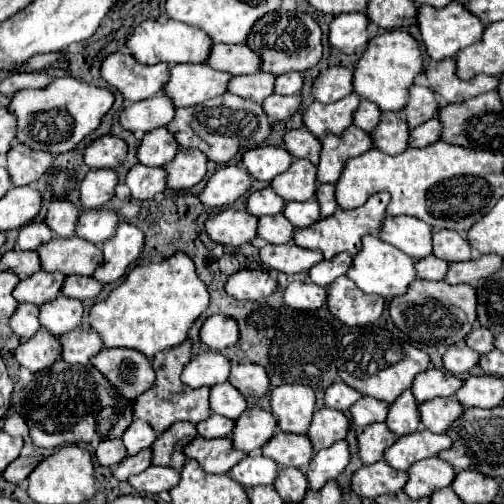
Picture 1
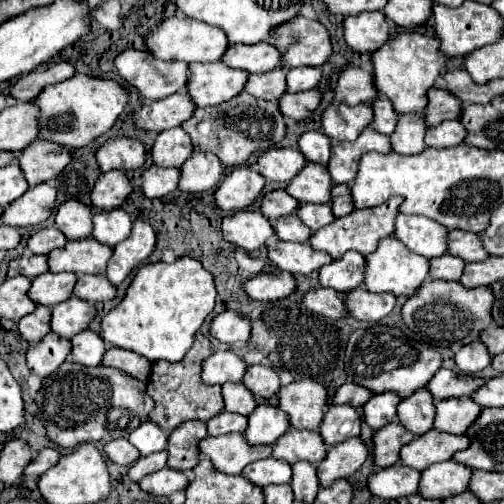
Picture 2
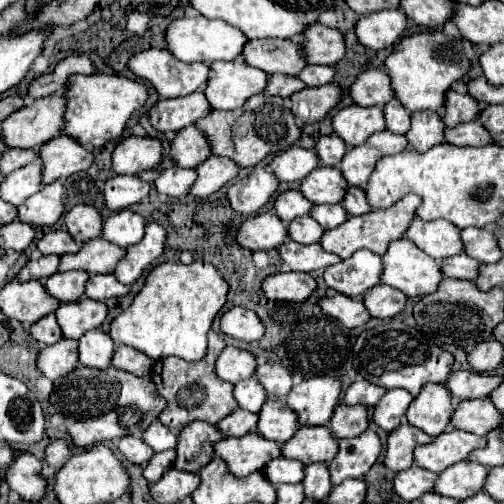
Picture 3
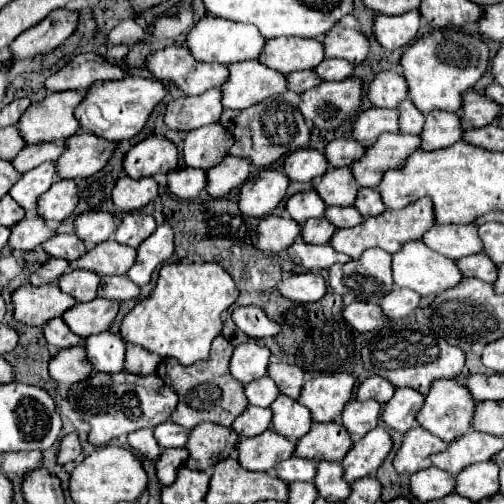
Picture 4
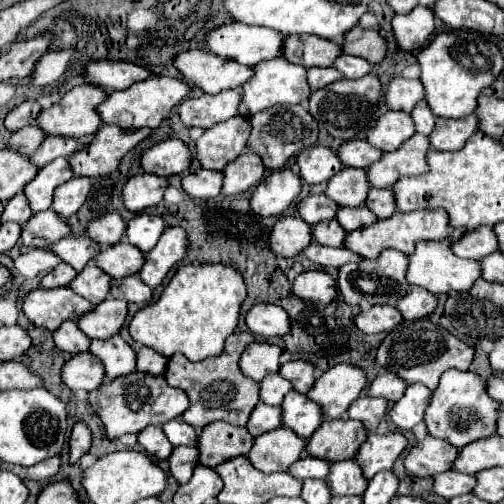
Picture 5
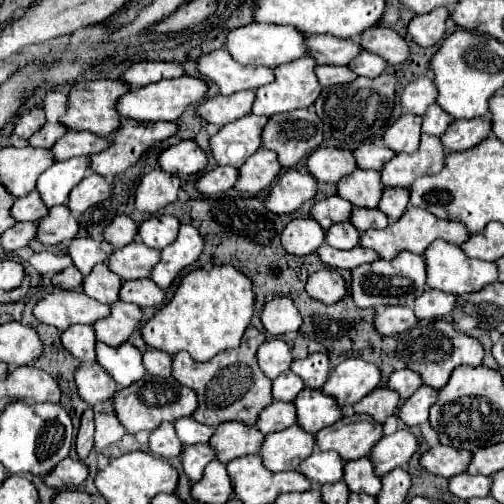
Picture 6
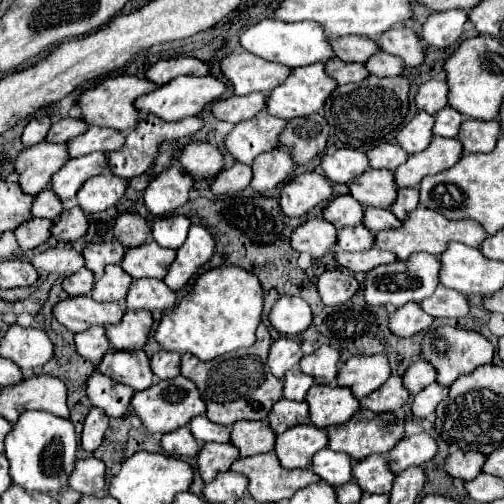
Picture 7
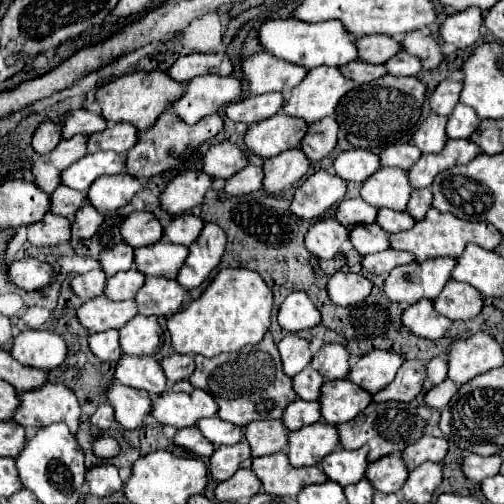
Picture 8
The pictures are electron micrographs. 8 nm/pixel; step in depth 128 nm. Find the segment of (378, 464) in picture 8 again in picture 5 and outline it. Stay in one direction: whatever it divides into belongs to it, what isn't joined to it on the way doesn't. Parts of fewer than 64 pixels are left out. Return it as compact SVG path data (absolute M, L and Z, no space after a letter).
M344 460L344 462L332 464L326 480L328 480L334 496L344 496L344 494L360 496L360 494L364 494L364 488L368 486L368 480L364 478L362 470L358 468L358 464L354 460Z

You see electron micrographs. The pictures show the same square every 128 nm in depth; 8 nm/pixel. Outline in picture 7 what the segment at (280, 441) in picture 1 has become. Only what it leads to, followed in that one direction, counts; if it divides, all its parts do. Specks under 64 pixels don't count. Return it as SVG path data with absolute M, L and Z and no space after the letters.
M360 408L350 418L350 422L328 428L328 438L330 438L328 448L336 452L346 452L354 460L364 460L370 454L386 454L404 438L404 422L406 418L404 416L398 418L396 412L372 412L372 410Z

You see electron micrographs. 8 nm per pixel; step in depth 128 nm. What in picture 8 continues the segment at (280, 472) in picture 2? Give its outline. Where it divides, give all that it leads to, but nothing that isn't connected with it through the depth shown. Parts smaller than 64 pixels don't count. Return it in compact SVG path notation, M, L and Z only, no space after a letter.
M368 448L360 450L334 450L330 456L326 456L320 466L326 472L326 476L340 486L358 484L364 478L364 470L368 468Z

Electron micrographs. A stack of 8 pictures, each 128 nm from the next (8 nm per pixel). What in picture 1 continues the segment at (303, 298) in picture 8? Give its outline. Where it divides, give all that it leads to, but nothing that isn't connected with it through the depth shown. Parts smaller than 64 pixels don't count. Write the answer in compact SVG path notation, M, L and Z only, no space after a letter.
M222 314L210 316L202 330L200 330L200 340L210 348L210 350L224 350L228 346L234 346L240 340L238 324L234 318L226 318Z

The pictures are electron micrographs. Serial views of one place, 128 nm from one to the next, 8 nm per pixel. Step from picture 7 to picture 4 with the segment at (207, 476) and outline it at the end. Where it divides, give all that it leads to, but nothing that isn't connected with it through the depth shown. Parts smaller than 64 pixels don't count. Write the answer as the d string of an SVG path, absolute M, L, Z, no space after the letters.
M166 448L158 460L156 474L162 486L170 486L176 480L176 474L182 466L186 466L188 450L186 448Z

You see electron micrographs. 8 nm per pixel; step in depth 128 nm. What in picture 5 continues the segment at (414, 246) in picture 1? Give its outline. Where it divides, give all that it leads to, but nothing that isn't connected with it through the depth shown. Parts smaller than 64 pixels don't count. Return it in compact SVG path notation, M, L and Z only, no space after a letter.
M480 226L472 232L466 232L462 238L458 238L452 244L452 250L460 258L482 260L484 256L498 250L498 240L496 240L496 234L490 226Z

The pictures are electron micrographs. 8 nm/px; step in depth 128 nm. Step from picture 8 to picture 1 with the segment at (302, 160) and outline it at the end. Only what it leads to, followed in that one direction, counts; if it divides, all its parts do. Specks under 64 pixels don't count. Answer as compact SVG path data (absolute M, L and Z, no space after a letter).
M178 150L176 158L164 166L168 172L168 186L186 190L202 182L208 172L208 156L200 150Z

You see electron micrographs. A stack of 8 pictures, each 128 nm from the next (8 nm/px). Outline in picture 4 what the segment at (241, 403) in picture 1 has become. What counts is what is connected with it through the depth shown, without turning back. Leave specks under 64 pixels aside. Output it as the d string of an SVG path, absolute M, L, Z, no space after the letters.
M262 376L260 380L254 380L254 382L246 384L244 390L246 390L246 396L248 396L250 404L262 406L262 408L270 408L270 404L280 394L280 390L276 390L276 384L270 376Z

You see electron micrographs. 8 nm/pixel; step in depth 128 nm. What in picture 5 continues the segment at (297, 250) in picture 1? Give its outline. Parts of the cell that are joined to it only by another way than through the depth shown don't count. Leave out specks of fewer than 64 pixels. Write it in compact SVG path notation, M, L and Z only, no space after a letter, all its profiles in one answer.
M312 242L304 254L318 266L336 266L340 268L342 264L348 262L360 262L362 256L356 256L356 252L348 250L348 248L330 248L330 246L320 246L316 242Z

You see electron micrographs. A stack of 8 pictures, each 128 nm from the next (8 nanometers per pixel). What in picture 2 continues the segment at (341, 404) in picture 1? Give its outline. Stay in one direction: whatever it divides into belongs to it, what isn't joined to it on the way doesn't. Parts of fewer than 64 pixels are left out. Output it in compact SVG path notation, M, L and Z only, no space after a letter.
M346 382L344 386L340 386L334 394L334 404L350 404L354 408L360 408L364 406L370 398L372 398L374 392L370 392L368 388L360 386L360 384L354 384L354 382Z

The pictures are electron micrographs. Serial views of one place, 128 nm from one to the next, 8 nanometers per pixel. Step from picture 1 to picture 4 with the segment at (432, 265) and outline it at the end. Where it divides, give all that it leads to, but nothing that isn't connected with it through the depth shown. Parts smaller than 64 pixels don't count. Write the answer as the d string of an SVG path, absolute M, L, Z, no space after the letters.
M484 252L466 256L466 258L458 260L456 264L460 266L460 270L464 272L466 278L480 278L484 282L494 282L498 276L498 266Z

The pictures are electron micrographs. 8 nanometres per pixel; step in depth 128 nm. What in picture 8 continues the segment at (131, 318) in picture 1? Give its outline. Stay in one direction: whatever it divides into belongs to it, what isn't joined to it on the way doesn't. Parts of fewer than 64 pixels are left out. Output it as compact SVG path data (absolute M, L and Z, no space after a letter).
M248 268L220 270L198 300L190 302L186 310L176 312L174 316L168 318L168 332L172 336L172 346L178 354L202 354L206 358L212 358L222 352L236 352L248 344L258 344L270 328L272 306L274 306L274 294L258 272Z

